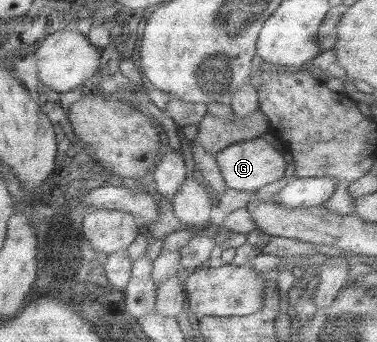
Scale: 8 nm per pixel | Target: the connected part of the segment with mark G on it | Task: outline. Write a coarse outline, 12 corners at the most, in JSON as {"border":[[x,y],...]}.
{"border":[[259,137],[214,155],[240,195],[282,179],[284,154]]}

